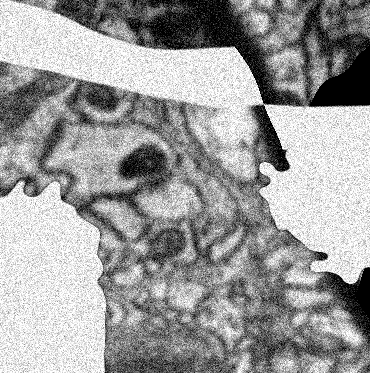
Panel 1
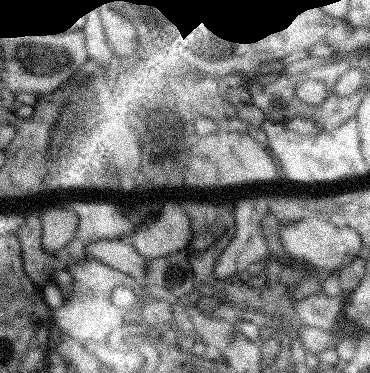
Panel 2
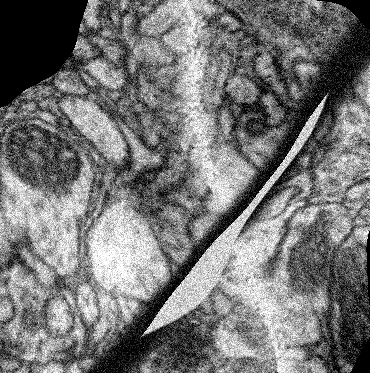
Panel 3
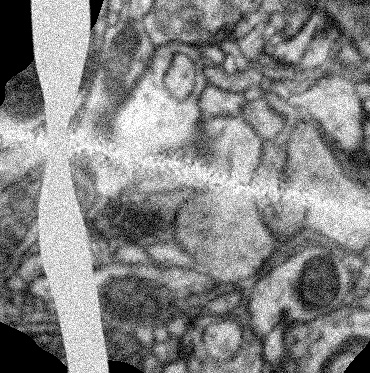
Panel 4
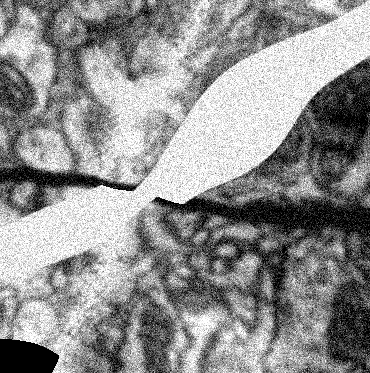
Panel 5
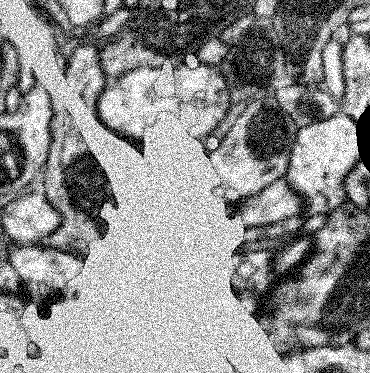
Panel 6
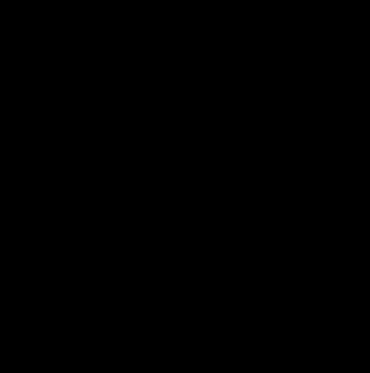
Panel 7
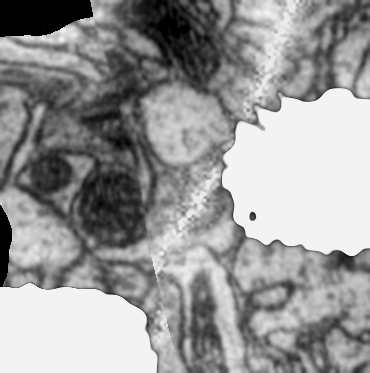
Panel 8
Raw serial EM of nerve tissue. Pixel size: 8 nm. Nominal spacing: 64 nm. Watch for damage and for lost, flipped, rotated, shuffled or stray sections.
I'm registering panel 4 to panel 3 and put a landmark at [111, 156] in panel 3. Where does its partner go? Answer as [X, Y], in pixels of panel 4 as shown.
[326, 223]

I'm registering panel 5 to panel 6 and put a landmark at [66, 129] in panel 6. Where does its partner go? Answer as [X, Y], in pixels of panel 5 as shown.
[66, 71]

